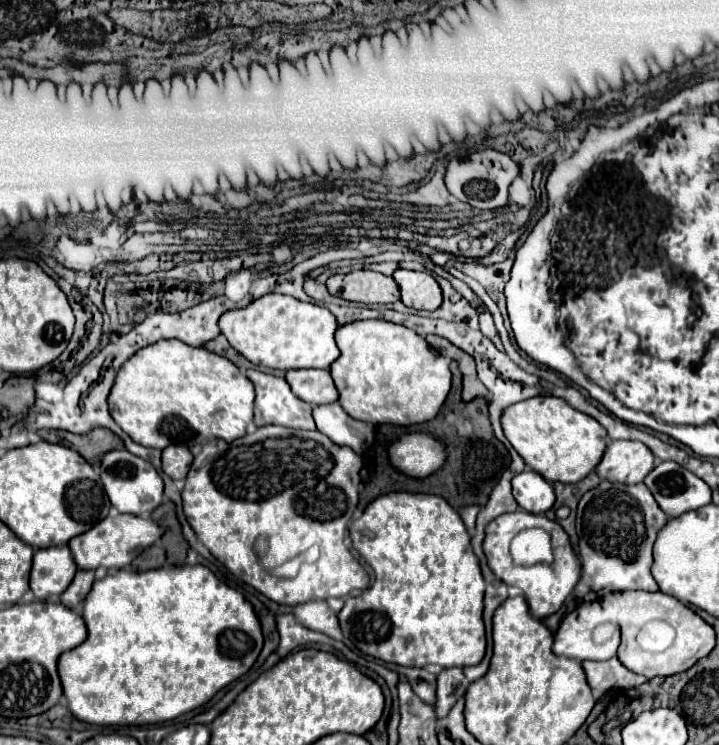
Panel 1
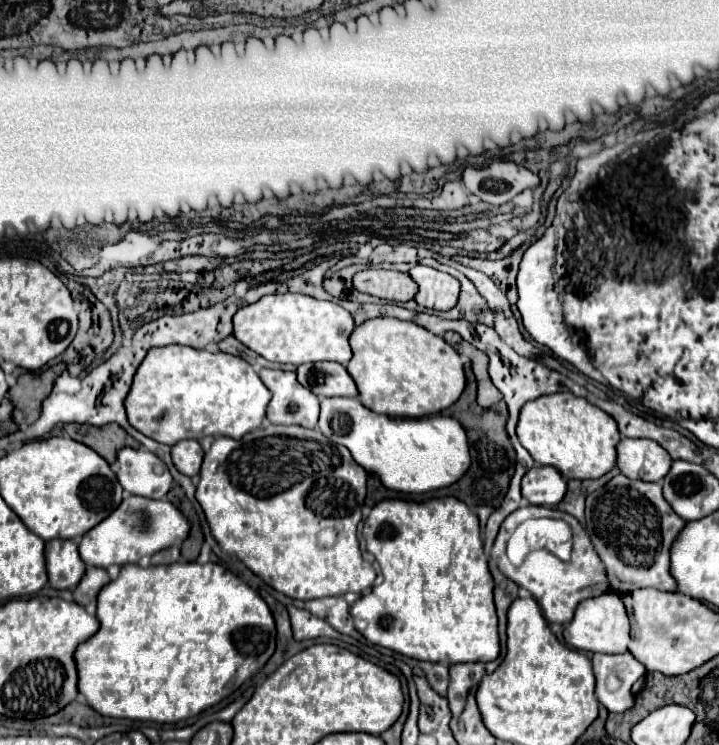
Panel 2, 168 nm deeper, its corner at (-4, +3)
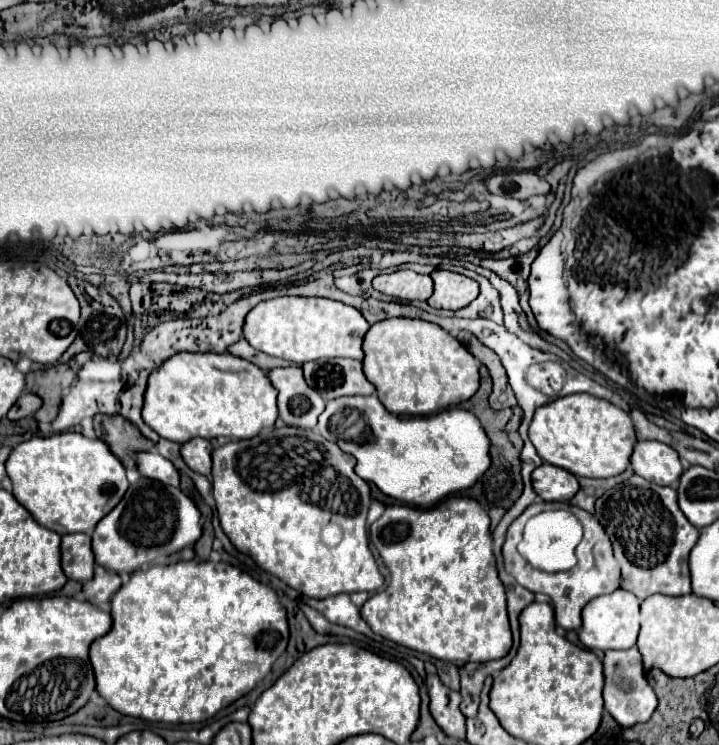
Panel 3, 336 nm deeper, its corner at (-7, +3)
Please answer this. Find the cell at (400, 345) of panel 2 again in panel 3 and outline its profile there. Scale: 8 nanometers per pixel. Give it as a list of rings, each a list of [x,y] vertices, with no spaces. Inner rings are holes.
[[[388,318],[376,322],[364,338],[364,374],[376,386],[376,394],[392,414],[428,416],[472,398],[480,386],[480,366],[476,358],[446,330],[432,322],[412,318]]]

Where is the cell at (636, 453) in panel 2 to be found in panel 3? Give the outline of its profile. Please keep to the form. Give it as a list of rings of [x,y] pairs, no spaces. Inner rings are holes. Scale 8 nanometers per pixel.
[[[638,442],[634,452],[632,452],[630,462],[632,462],[632,468],[638,476],[642,476],[646,480],[654,480],[660,486],[672,486],[684,472],[678,452],[674,448],[670,448],[668,444],[662,444],[662,442]]]

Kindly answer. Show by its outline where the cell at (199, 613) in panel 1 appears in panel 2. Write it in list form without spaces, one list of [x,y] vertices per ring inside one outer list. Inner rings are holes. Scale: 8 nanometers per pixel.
[[[181,562],[181,564],[169,564],[169,566],[147,566],[141,568],[137,564],[127,564],[121,566],[121,572],[117,580],[111,580],[97,596],[97,620],[99,620],[99,630],[93,634],[87,642],[79,644],[75,650],[75,664],[77,664],[77,674],[79,674],[79,692],[85,696],[87,704],[111,718],[127,718],[127,720],[141,720],[141,722],[179,722],[191,716],[197,716],[205,708],[215,706],[221,702],[225,696],[231,694],[233,688],[241,686],[245,680],[253,676],[255,670],[259,670],[275,652],[275,622],[269,612],[269,606],[265,600],[251,590],[243,580],[233,576],[229,570],[223,570],[219,564],[207,562],[207,564],[197,564],[197,562]],[[235,680],[233,688],[227,684]]]

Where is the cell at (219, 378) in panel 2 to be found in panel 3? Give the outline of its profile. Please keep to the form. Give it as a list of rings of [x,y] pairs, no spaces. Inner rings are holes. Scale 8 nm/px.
[[[180,352],[168,358],[158,372],[152,372],[148,378],[148,392],[144,396],[142,416],[144,422],[162,438],[172,442],[188,442],[192,438],[216,438],[216,436],[232,436],[238,440],[254,438],[262,428],[274,426],[278,418],[276,408],[276,388],[268,380],[266,372],[262,372],[256,364],[236,358],[230,352],[224,354],[194,354],[194,352]]]

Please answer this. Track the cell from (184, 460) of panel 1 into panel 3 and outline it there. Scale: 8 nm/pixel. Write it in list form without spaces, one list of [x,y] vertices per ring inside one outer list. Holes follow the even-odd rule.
[[[204,438],[188,440],[182,446],[182,456],[194,472],[198,472],[202,476],[210,476],[210,472],[212,472],[212,446],[208,440],[204,440]]]

